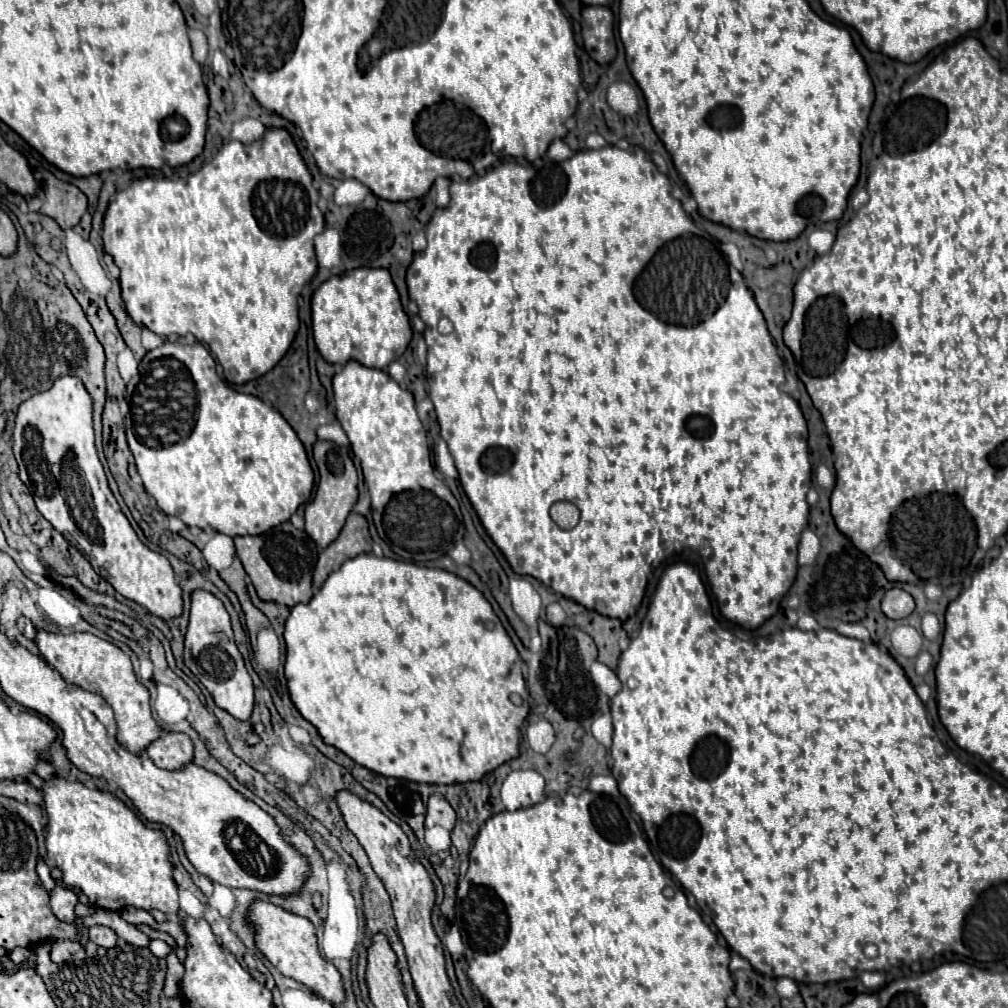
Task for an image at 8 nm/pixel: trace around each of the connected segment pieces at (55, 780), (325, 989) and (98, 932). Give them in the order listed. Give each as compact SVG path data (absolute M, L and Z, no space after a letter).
M54 775L52 779L44 781L40 793L44 799L42 809L48 817L44 861L50 869L58 867L62 871L64 885L80 889L90 899L92 907L108 911L120 911L132 905L146 911L158 909L166 915L178 913L178 887L172 879L172 863L168 859L166 839L158 829L146 827L144 821L114 795L100 789L88 789L80 781L68 781Z
M254 899L250 903L246 919L254 927L256 947L282 975L292 977L294 981L316 991L328 1003L342 1003L344 1001L340 973L336 971L336 967L332 967L328 961L324 961L320 957L318 945L316 945L316 929L312 925L312 921L308 921L306 917L288 913L286 909L280 909L278 905L272 905L270 901L264 901L264 899Z
M102 925L90 927L90 929L88 929L88 939L90 939L92 943L100 945L100 947L106 947L106 949L114 947L116 941L118 941L116 933L114 933L112 929L108 929L108 927L102 927Z

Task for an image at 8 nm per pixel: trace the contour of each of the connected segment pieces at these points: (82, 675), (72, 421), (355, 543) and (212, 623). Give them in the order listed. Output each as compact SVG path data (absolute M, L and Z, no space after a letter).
M38 631L34 641L40 649L40 655L48 661L48 665L58 669L68 683L78 685L90 693L98 693L112 707L118 725L116 739L122 747L130 749L132 753L140 753L146 745L150 745L154 739L160 737L162 729L152 719L150 695L146 687L142 687L136 681L130 657L124 651L120 651L110 641L104 641L92 633L60 635L60 633Z
M60 377L48 391L30 397L18 407L14 455L20 467L20 479L30 489L36 509L86 557L96 573L120 595L136 601L164 621L182 615L180 585L168 559L150 551L136 537L108 487L94 447L92 399L78 377Z
M350 513L338 539L330 543L318 557L314 579L312 579L314 589L318 589L326 581L326 577L332 571L336 571L344 561L358 557L362 553L370 553L370 551L372 551L372 539L368 533L366 519L358 513Z
M208 591L192 593L190 623L184 641L184 663L202 681L202 685L212 695L214 703L236 717L238 721L248 721L254 709L254 687L252 679L244 667L244 659L234 643L234 633L230 627L230 615L224 605Z

